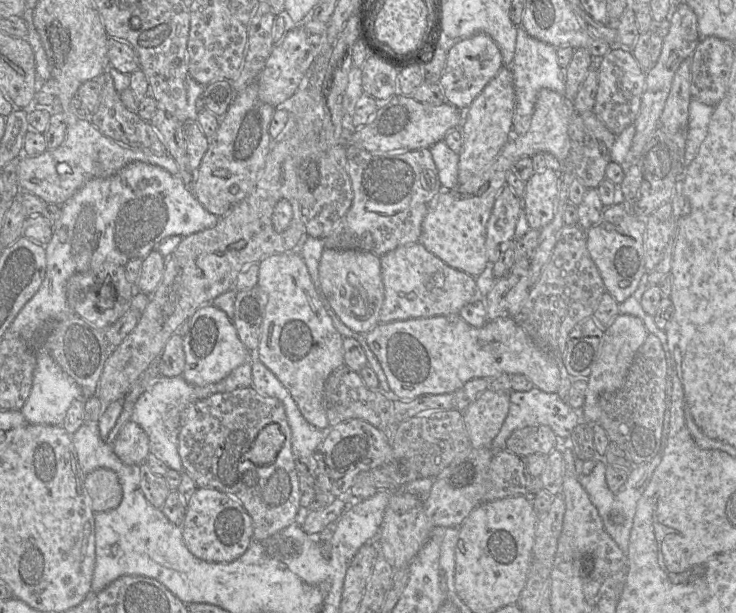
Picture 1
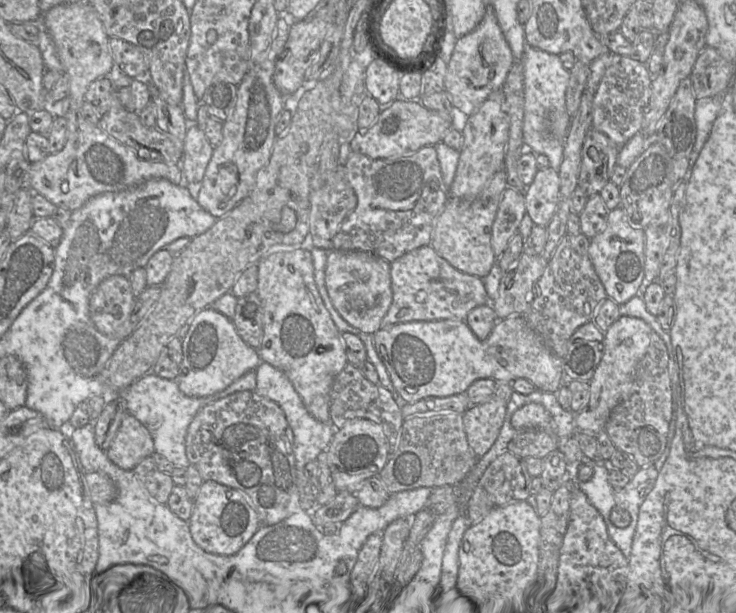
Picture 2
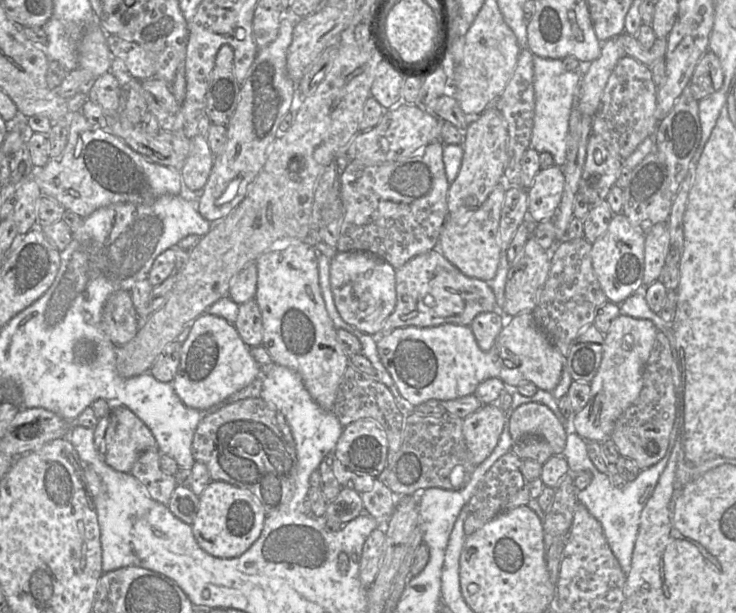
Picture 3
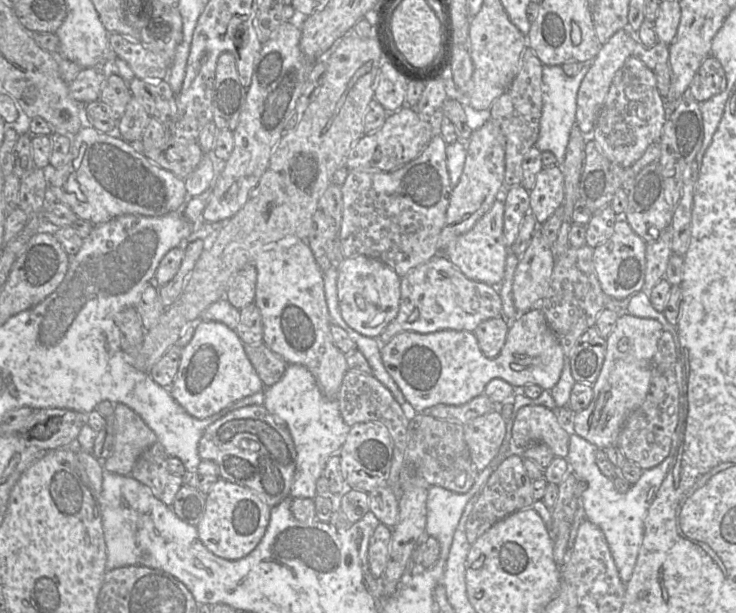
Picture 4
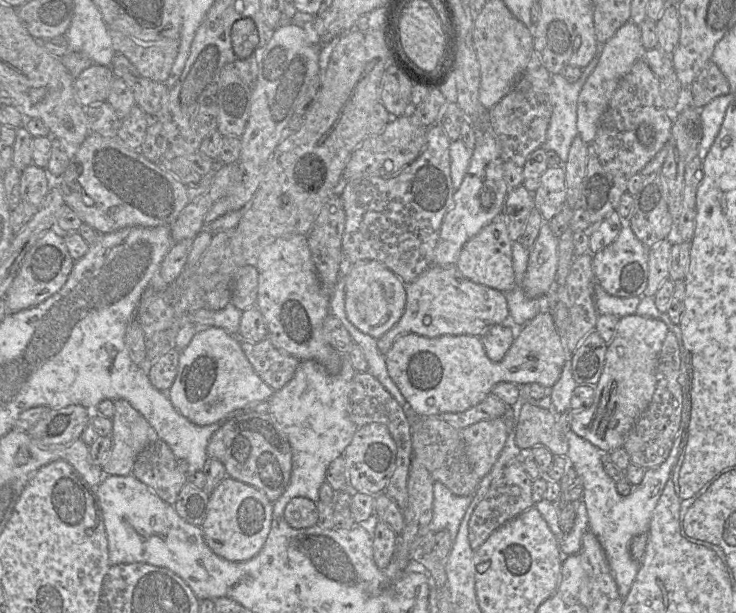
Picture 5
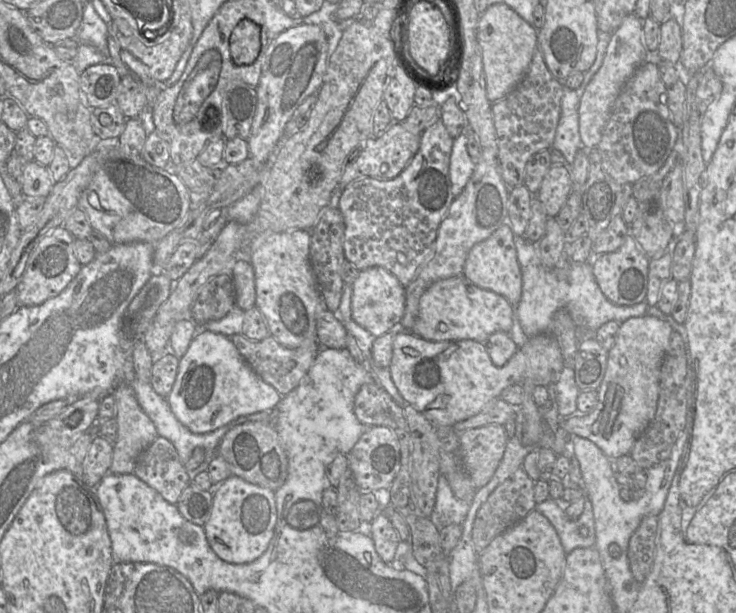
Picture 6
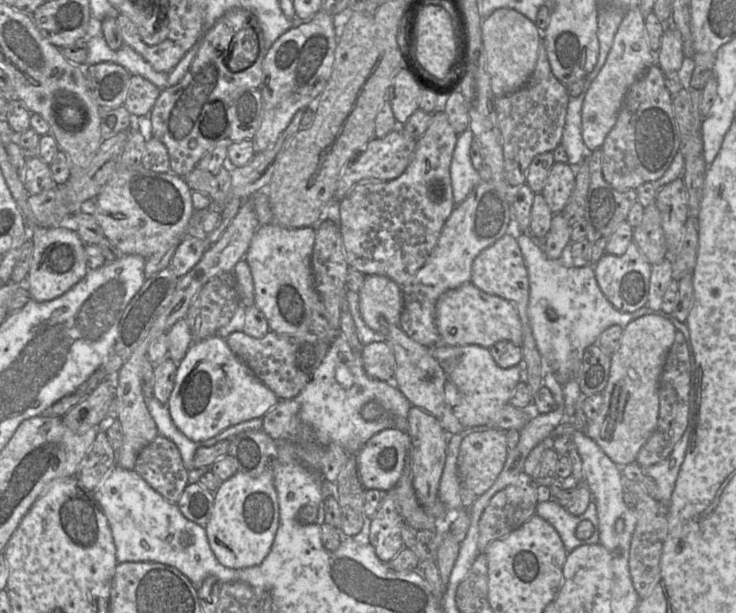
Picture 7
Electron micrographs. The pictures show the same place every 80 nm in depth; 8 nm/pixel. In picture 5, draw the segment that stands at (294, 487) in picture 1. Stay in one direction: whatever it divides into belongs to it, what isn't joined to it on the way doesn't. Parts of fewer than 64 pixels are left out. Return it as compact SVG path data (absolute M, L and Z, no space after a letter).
M251 412L230 419L211 436L207 455L222 462L228 477L255 487L272 503L289 484L292 449L285 432L270 413Z

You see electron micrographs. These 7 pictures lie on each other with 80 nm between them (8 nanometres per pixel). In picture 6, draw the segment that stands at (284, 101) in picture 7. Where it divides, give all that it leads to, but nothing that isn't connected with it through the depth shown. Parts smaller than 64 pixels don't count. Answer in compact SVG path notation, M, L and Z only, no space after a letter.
M302 23L269 41L256 87L257 104L247 139L249 157L258 164L273 159L285 125L294 111L322 86L328 59L328 40L321 26Z

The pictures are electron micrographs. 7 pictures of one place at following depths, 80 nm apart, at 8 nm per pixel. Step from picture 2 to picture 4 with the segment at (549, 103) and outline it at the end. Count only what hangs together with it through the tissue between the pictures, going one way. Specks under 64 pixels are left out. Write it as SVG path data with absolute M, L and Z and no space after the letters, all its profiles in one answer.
M594 59L580 62L584 66L575 76L567 76L558 65L543 65L542 68L542 115L538 139L534 147L541 152L552 152L558 164L563 164L573 124L576 123L577 94L580 84L593 64Z

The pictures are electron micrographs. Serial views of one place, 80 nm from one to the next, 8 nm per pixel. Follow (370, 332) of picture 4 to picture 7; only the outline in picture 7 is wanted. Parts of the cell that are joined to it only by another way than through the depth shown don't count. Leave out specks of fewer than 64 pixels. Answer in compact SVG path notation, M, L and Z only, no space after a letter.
M365 275L358 294L360 314L369 328L386 336L390 327L399 325L403 294L394 280L383 275Z

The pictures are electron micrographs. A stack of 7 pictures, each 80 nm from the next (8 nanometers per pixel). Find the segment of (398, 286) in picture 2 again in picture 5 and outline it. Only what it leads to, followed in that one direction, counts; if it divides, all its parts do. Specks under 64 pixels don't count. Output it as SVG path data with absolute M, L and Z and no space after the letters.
M432 264L413 282L406 285L406 306L399 321L377 339L377 348L385 356L396 338L415 333L434 338L442 335L481 336L491 326L509 318L505 293L465 278L455 265Z

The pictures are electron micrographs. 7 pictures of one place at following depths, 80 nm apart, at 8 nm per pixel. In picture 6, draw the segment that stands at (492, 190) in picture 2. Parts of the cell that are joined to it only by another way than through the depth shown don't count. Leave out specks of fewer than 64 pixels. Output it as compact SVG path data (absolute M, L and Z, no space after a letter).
M508 223L503 224L487 239L475 244L469 251L463 275L474 285L505 297L516 307L522 295L522 273L517 259L515 235Z

